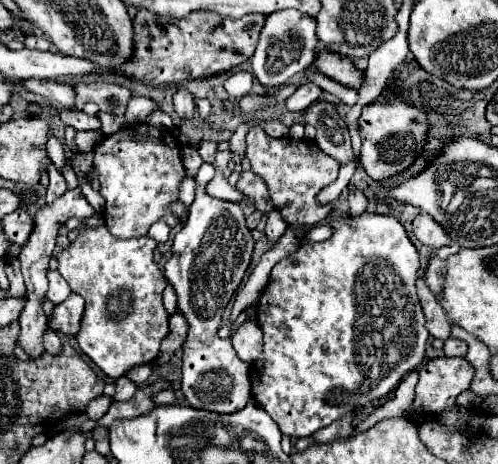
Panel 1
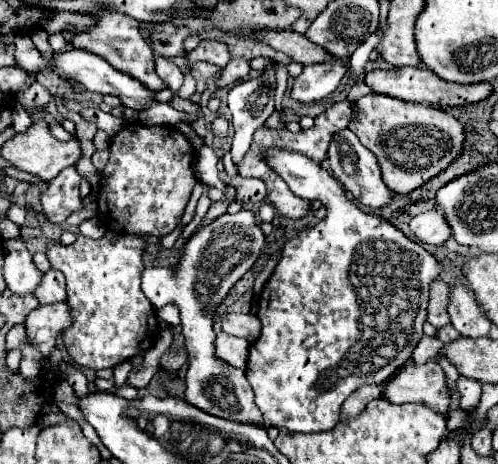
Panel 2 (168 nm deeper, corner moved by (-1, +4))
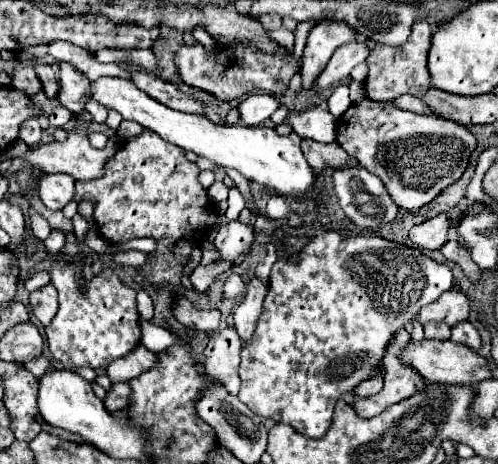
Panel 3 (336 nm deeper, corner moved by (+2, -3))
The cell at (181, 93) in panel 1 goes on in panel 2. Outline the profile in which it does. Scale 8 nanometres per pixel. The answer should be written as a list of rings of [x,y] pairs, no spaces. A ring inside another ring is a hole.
[[[156,58],[156,74],[168,84],[170,90],[178,90],[184,82],[182,70],[176,66],[176,62],[168,60],[168,58]]]

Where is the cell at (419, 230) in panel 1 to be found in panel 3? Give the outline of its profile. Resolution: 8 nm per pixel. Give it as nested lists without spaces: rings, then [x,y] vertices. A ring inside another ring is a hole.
[[[445,213],[423,221],[415,227],[411,227],[409,231],[409,241],[415,247],[423,247],[423,249],[441,249],[447,241],[449,241],[449,233],[451,233],[451,223],[449,217]]]

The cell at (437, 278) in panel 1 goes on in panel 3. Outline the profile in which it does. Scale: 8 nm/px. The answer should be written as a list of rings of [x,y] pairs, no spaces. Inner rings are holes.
[[[461,321],[451,327],[451,341],[467,345],[467,347],[475,347],[475,349],[481,347],[481,335],[477,327],[469,321]]]

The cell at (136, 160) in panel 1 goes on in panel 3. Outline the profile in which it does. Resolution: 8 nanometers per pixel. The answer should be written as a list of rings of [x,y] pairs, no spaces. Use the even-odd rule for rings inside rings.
[[[145,129],[141,135],[125,141],[121,149],[105,163],[105,173],[99,179],[77,181],[75,201],[87,197],[93,201],[93,219],[103,239],[125,243],[137,237],[157,239],[155,258],[138,266],[149,283],[181,283],[183,269],[189,261],[193,239],[201,237],[215,223],[215,205],[209,201],[199,183],[199,167],[185,157],[181,147],[175,147]]]

